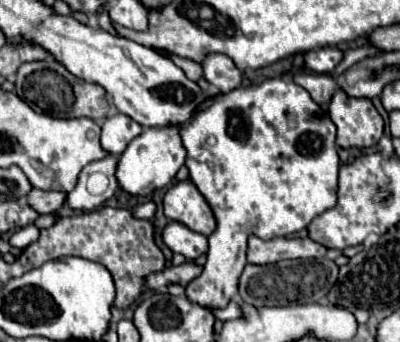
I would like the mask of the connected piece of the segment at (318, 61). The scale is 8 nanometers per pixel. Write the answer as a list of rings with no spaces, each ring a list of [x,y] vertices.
[[[335,46],[311,50],[303,54],[303,68],[313,70],[317,74],[329,74],[343,60],[343,52]]]

